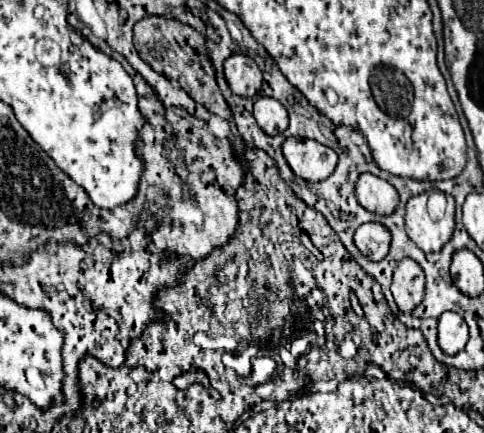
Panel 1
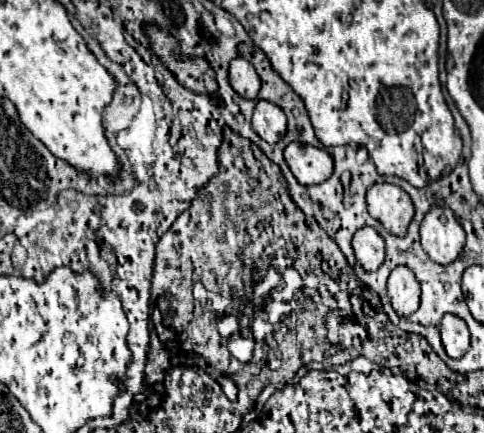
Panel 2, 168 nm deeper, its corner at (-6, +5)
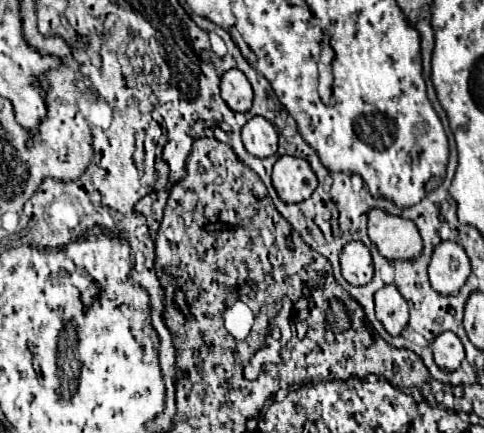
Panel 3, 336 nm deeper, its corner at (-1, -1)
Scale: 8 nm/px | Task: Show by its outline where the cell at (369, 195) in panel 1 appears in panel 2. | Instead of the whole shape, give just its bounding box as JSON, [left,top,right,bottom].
[366,183,414,233]

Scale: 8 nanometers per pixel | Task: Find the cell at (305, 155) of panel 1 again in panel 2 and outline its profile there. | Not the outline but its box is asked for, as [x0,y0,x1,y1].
[284,143,334,185]

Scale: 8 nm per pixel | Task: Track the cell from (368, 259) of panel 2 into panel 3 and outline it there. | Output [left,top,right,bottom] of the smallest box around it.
[341,241,373,285]

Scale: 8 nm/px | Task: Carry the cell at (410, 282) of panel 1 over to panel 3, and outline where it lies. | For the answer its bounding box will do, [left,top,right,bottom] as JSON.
[375,285,409,337]

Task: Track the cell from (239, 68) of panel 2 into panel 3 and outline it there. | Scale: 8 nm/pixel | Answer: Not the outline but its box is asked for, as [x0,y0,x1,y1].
[221,69,253,113]

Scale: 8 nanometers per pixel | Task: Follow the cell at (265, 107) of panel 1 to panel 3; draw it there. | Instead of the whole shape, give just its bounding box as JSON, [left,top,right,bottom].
[243,117,277,159]

